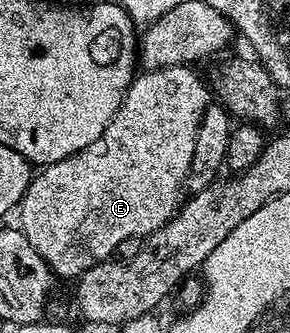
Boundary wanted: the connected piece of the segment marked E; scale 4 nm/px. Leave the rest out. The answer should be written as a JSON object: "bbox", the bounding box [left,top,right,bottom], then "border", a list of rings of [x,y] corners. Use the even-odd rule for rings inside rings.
{"bbox":[19,65,211,281],"border":[[[189,65],[168,67],[167,69],[157,69],[155,71],[142,70],[127,89],[115,117],[111,117],[107,129],[103,129],[103,133],[94,143],[87,145],[87,149],[83,149],[63,161],[55,161],[42,166],[34,174],[19,204],[19,212],[21,211],[19,230],[27,237],[27,241],[31,241],[31,245],[35,245],[35,253],[39,253],[39,257],[43,257],[43,261],[47,261],[47,265],[53,270],[54,276],[61,278],[62,275],[63,278],[70,279],[70,281],[76,280],[84,271],[91,269],[96,263],[106,262],[116,252],[120,243],[127,241],[127,237],[139,237],[144,240],[152,235],[154,231],[158,231],[172,215],[177,214],[178,206],[183,199],[183,188],[191,165],[191,157],[195,153],[195,133],[199,133],[201,118],[211,101],[210,88],[207,83],[207,88],[205,88],[204,81],[193,71],[196,70]]]}

